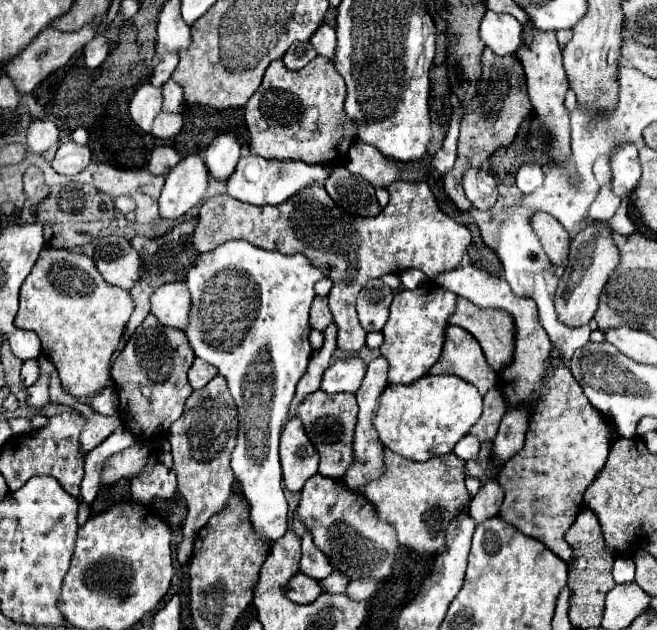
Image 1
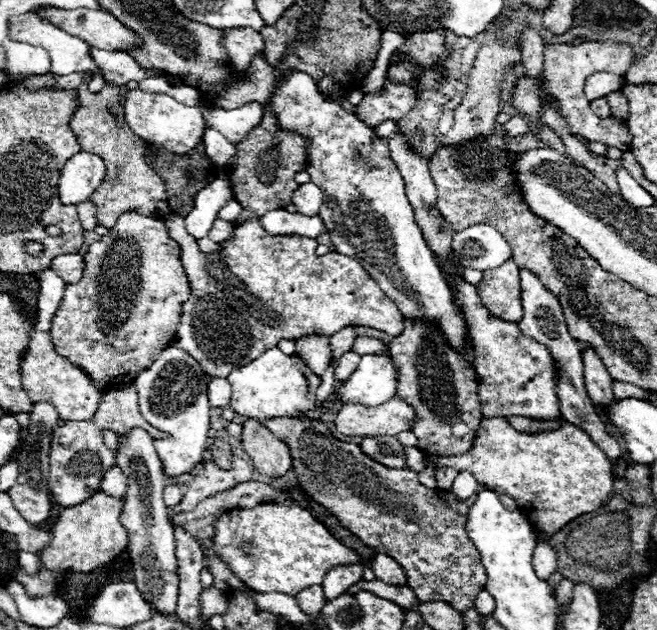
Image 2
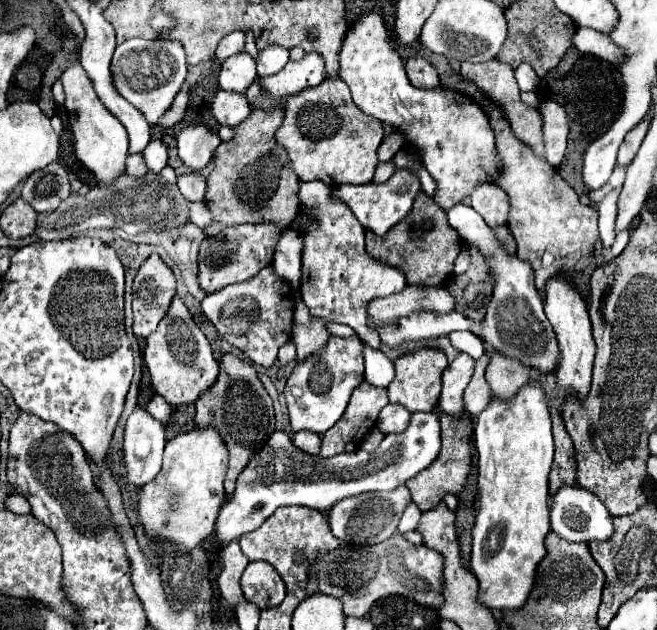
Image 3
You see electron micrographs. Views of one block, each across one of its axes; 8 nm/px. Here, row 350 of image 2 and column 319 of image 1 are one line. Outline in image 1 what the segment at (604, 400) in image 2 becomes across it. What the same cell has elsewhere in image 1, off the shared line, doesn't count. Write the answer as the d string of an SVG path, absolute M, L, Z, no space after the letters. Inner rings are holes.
M296 574L290 582L288 582L288 598L296 604L310 604L314 602L318 596L322 594L320 582L312 580L306 574Z

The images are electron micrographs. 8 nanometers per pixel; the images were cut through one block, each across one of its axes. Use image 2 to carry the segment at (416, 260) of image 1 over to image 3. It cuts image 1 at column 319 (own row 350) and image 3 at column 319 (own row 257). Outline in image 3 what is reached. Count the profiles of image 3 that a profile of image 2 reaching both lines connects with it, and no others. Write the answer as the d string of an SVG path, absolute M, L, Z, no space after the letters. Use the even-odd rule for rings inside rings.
M302 182L300 184L302 210L312 212L314 222L304 232L304 252L302 252L302 300L310 308L310 314L318 318L308 326L294 326L292 340L296 344L296 360L308 358L312 352L320 350L330 338L330 332L322 322L338 322L350 326L364 344L380 346L378 332L368 326L366 304L372 298L388 296L404 290L408 286L406 276L382 262L370 258L364 250L364 226L356 220L352 210L344 202L330 198L330 188L324 182Z

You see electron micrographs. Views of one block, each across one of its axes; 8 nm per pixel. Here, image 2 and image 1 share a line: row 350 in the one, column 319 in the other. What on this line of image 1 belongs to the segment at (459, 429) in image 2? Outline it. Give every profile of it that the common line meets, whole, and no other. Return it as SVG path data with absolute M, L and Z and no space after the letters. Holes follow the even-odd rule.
M316 390L308 394L302 404L296 410L296 418L302 420L302 426L310 438L310 442L316 446L320 454L320 474L328 478L344 478L348 468L354 462L354 428L356 428L356 414L358 414L358 404L356 396L352 394L326 394L322 390Z

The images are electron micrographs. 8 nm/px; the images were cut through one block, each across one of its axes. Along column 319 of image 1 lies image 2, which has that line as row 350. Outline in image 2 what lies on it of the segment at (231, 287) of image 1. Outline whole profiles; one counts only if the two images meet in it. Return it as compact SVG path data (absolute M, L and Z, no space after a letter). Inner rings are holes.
M270 348L262 356L258 356L252 364L234 368L228 374L228 380L232 386L230 408L236 414L254 418L258 422L270 418L282 418L282 416L294 418L300 414L314 420L314 418L322 418L324 414L322 410L324 406L316 404L316 388L322 384L322 376L314 374L298 354L286 356L278 348Z

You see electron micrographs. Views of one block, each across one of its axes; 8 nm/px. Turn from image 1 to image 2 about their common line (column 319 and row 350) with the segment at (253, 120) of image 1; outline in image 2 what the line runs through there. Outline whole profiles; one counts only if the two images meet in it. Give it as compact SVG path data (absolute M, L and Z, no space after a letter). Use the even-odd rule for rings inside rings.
M124 212L108 236L90 244L84 254L86 268L82 280L78 284L66 284L64 300L52 320L52 342L56 352L84 370L100 392L120 384L132 384L176 338L182 306L190 296L190 282L182 268L180 252L180 244L170 238L162 220Z

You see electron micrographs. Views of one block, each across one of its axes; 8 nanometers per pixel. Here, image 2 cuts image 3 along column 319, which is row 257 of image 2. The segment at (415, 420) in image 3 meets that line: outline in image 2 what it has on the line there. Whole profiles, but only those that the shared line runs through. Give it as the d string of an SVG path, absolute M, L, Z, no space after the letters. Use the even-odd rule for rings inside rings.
M474 224L456 232L452 240L452 252L462 268L474 268L482 272L498 268L512 258L504 236L488 224Z

